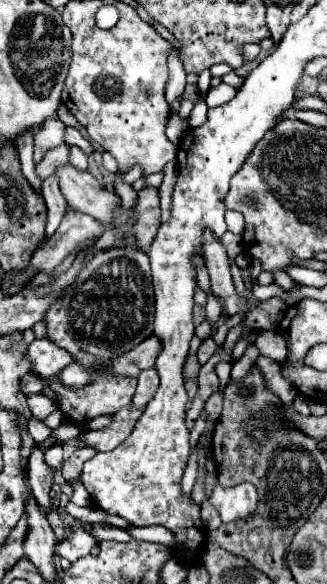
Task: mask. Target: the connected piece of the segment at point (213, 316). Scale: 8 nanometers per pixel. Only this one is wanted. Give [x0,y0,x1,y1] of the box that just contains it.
[206,294,222,326]

